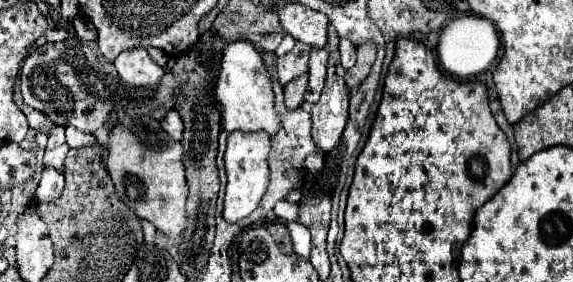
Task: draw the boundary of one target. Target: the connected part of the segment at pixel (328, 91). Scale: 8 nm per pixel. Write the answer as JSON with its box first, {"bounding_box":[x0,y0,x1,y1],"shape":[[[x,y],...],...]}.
{"bounding_box":[312,25,350,153],"shape":[[[330,25],[328,27],[328,45],[326,49],[330,51],[330,59],[328,59],[328,77],[326,77],[326,85],[324,85],[324,91],[322,91],[322,97],[318,103],[312,105],[312,139],[316,143],[316,147],[324,153],[332,151],[338,143],[340,143],[340,137],[342,137],[342,131],[346,127],[346,121],[348,121],[348,99],[350,99],[350,91],[344,83],[344,73],[346,69],[342,67],[340,63],[340,55],[338,55],[338,35],[334,31],[334,27]]]}

